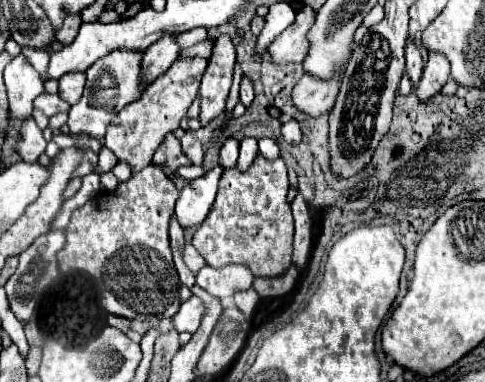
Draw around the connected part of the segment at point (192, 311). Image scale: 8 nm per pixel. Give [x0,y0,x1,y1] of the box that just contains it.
[172,296,204,334]

